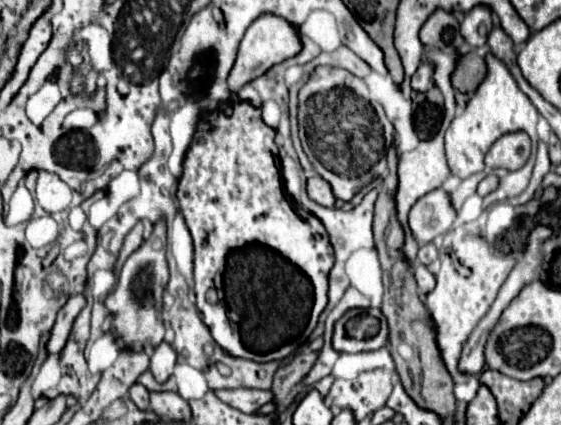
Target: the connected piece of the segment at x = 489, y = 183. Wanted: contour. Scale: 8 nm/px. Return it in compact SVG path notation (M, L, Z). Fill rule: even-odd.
M491 173L491 175L487 175L487 177L479 183L477 193L479 193L481 197L485 197L485 195L489 195L491 191L495 191L495 189L497 189L497 185L499 185L499 177L497 177L495 173Z

